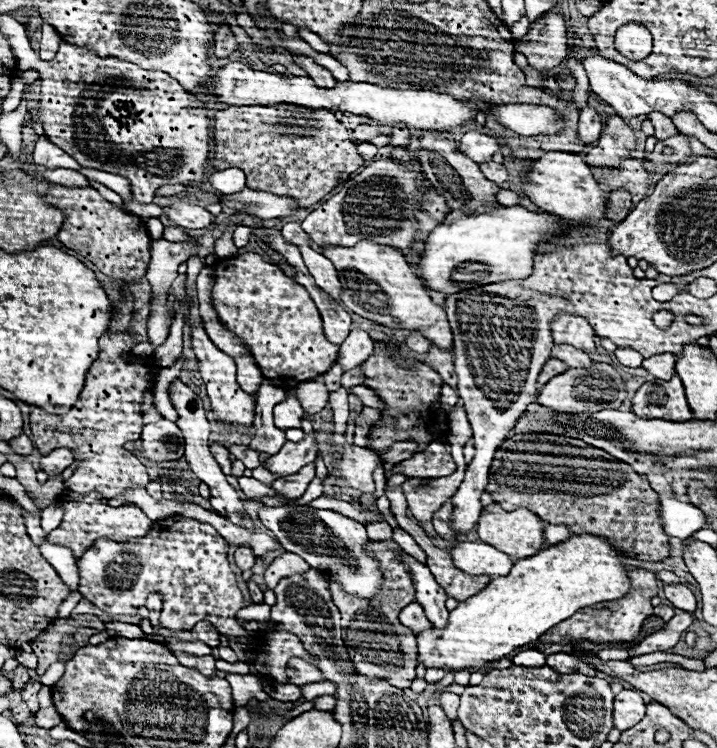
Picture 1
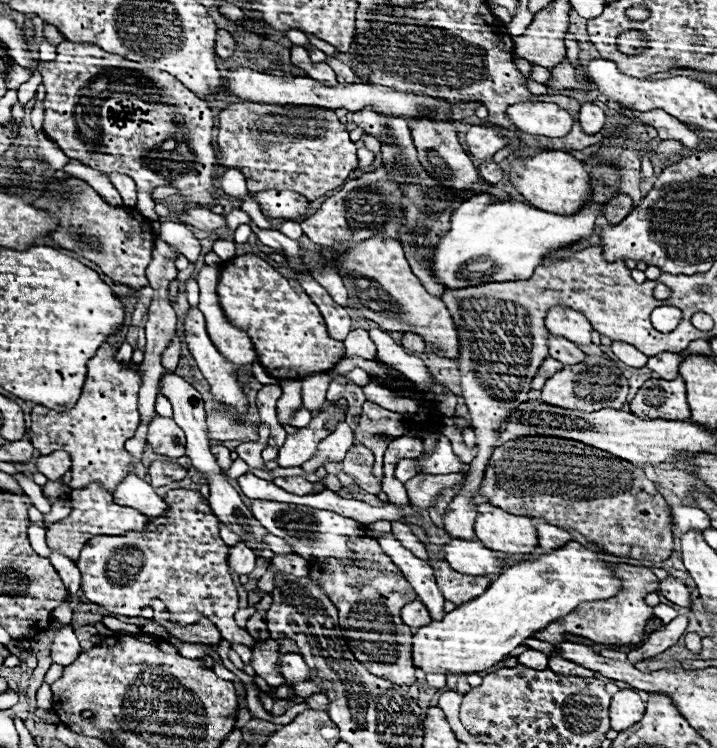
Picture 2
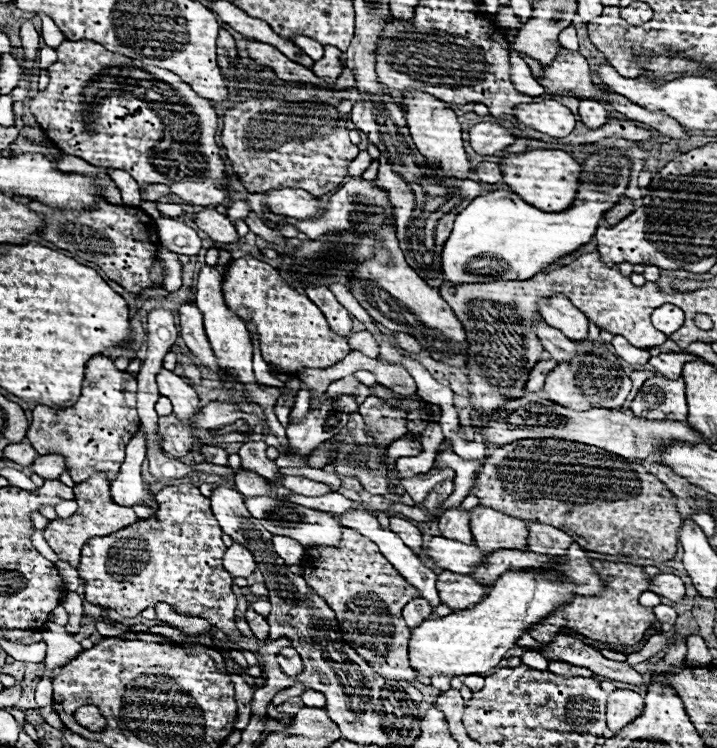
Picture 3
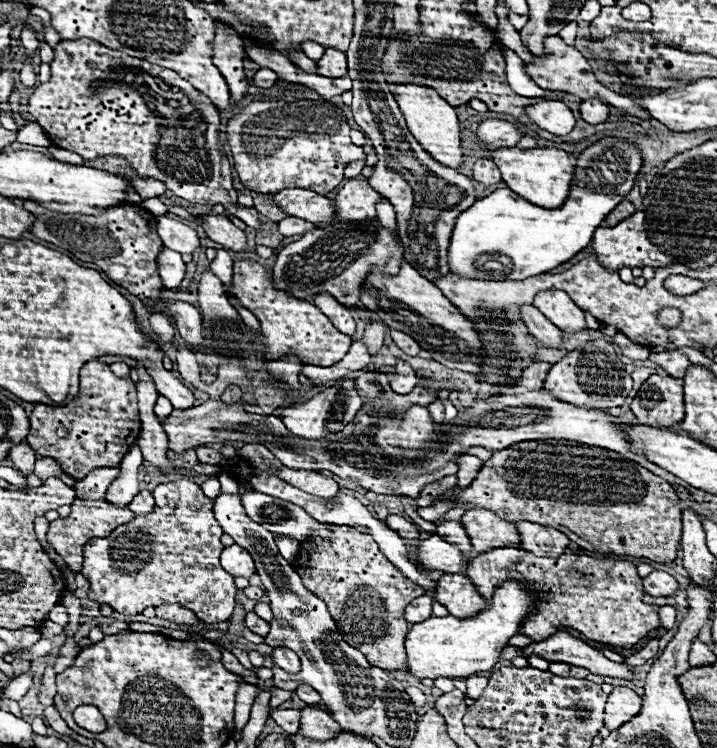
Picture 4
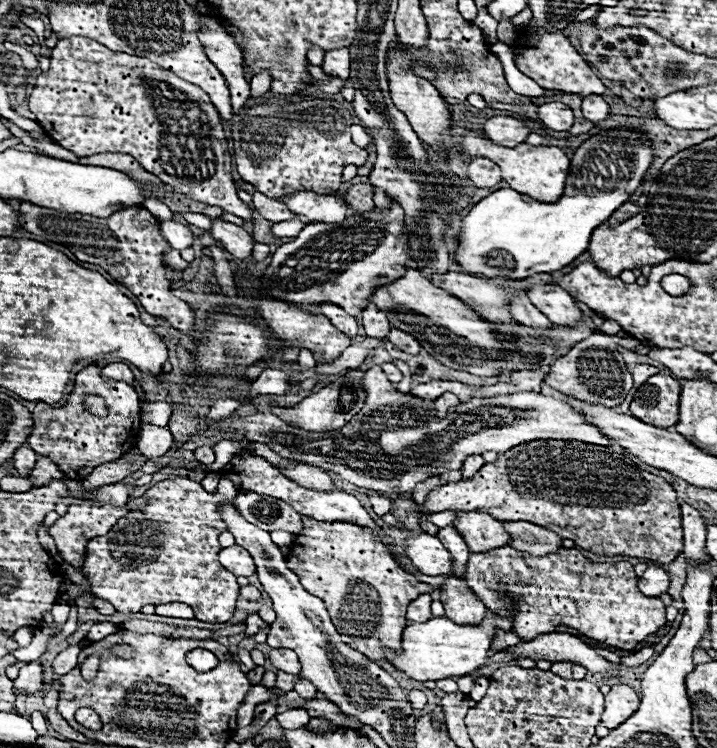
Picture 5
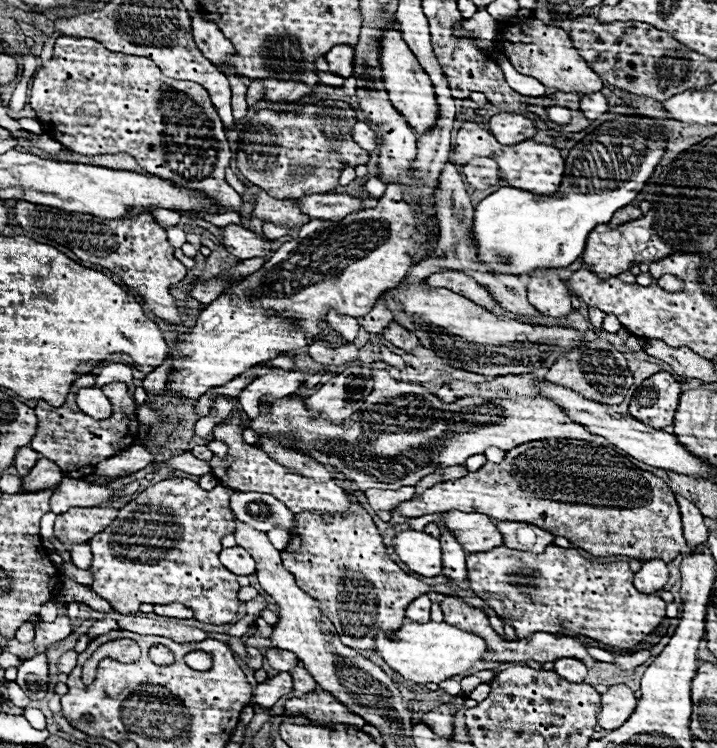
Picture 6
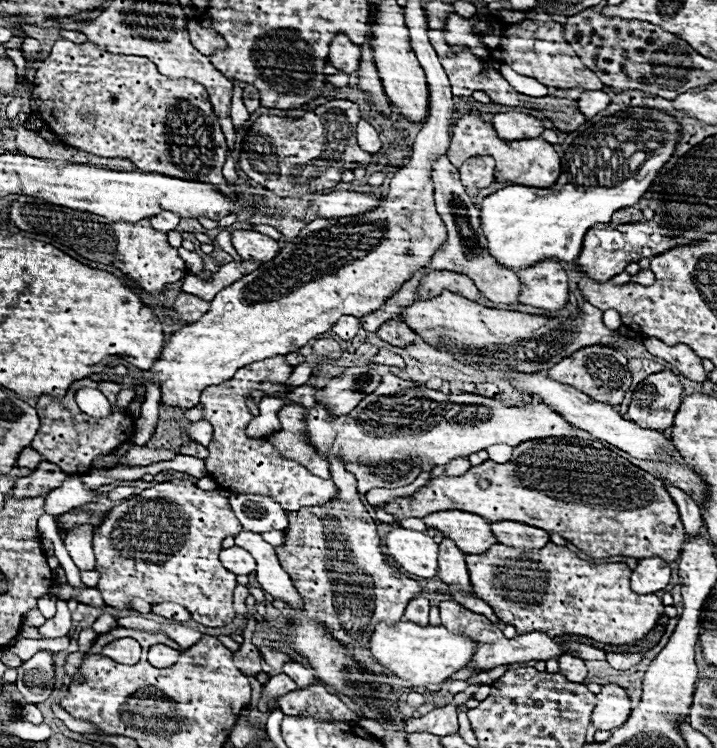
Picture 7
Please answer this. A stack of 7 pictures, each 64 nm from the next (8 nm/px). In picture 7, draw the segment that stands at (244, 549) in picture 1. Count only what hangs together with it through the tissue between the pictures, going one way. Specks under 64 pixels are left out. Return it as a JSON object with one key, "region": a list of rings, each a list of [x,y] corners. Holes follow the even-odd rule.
{"region":[[[232,546],[232,548],[222,550],[220,552],[220,562],[222,562],[224,568],[228,568],[230,572],[234,572],[236,576],[250,574],[250,572],[256,570],[254,558],[244,548],[238,548],[238,546]]]}

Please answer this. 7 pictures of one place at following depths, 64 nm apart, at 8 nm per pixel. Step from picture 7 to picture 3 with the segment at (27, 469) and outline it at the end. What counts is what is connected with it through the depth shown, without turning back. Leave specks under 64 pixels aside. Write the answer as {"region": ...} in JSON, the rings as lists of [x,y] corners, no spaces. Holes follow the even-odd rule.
{"region":[[[20,442],[20,444],[10,444],[4,448],[4,458],[20,464],[22,468],[30,468],[32,462],[36,460],[36,450],[28,444],[28,442]]]}

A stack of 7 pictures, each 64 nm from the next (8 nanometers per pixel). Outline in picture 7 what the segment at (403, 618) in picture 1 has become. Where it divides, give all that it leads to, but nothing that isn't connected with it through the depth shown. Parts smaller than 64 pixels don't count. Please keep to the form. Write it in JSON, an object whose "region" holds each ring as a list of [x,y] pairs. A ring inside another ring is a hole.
{"region":[[[416,598],[408,604],[404,620],[414,620],[416,624],[428,624],[428,610],[430,602],[426,598]]]}

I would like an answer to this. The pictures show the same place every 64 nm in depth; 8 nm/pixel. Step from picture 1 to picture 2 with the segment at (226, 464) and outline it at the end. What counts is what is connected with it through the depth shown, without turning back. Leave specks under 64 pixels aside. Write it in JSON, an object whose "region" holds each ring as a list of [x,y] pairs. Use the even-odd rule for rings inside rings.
{"region":[[[212,446],[210,452],[214,454],[214,458],[216,458],[216,462],[218,462],[218,466],[220,466],[222,470],[230,468],[232,460],[230,460],[230,450],[228,450],[226,446]]]}

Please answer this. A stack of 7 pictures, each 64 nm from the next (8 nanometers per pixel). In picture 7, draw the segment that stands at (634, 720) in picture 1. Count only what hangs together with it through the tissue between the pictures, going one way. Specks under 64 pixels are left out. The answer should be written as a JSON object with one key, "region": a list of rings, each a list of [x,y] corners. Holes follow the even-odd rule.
{"region":[[[604,684],[602,692],[596,694],[596,706],[592,710],[592,726],[596,730],[620,728],[630,716],[632,706],[624,688],[616,684]]]}

